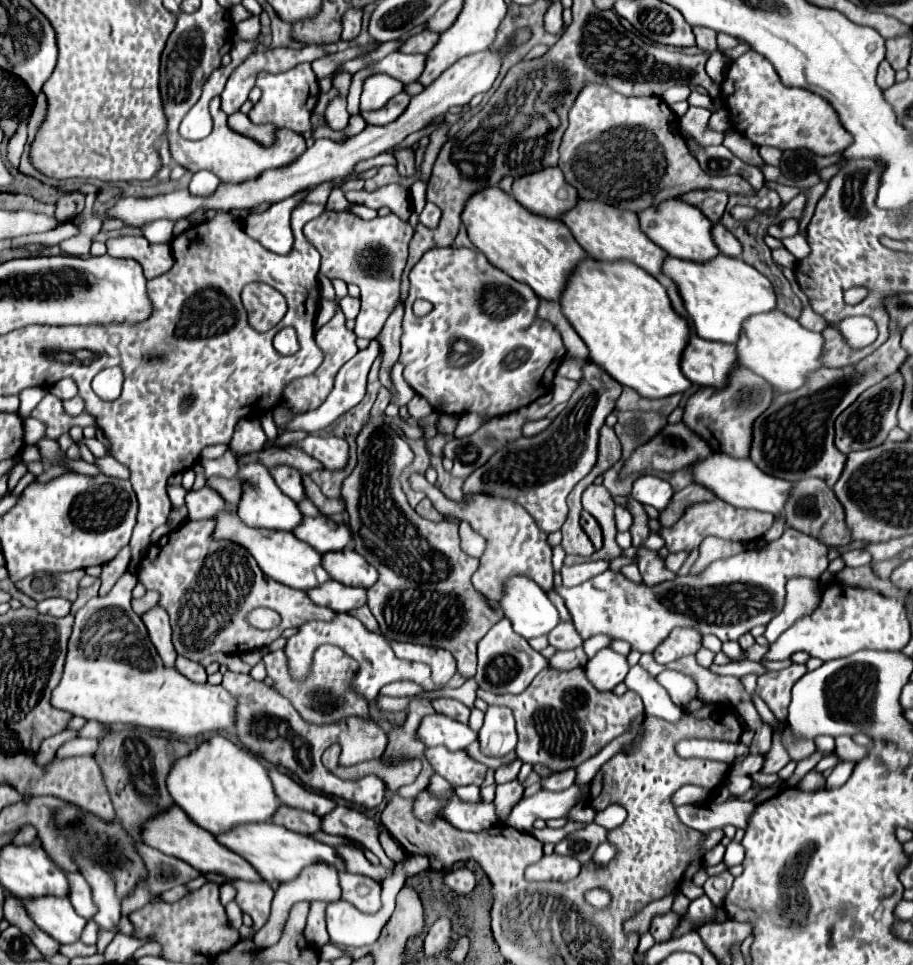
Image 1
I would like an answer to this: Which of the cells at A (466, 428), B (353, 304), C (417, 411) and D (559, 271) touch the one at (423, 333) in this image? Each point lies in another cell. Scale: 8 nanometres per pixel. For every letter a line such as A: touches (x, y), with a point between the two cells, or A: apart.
A: touches (473, 412)
B: apart
C: touches (426, 401)
D: touches (504, 271)

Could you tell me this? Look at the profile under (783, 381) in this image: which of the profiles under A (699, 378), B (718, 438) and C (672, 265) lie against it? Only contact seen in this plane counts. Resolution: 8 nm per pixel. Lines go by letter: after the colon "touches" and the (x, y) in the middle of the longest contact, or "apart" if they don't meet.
A: touches (736, 352)
B: touches (758, 375)
C: touches (748, 318)

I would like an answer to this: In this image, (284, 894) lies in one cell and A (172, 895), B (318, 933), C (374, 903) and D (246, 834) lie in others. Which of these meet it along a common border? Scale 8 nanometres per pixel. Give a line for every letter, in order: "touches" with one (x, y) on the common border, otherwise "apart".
A: apart
B: touches (319, 900)
C: touches (339, 885)
D: touches (308, 866)

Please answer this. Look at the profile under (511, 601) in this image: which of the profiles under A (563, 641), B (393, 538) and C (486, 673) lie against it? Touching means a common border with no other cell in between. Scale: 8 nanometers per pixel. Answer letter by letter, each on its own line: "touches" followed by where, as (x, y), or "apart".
A: touches (554, 627)
B: touches (500, 611)
C: touches (514, 630)

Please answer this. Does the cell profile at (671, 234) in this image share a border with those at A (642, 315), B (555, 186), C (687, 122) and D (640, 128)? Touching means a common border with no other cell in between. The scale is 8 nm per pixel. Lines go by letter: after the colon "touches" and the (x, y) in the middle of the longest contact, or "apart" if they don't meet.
A: apart
B: apart
C: apart
D: touches (659, 203)

